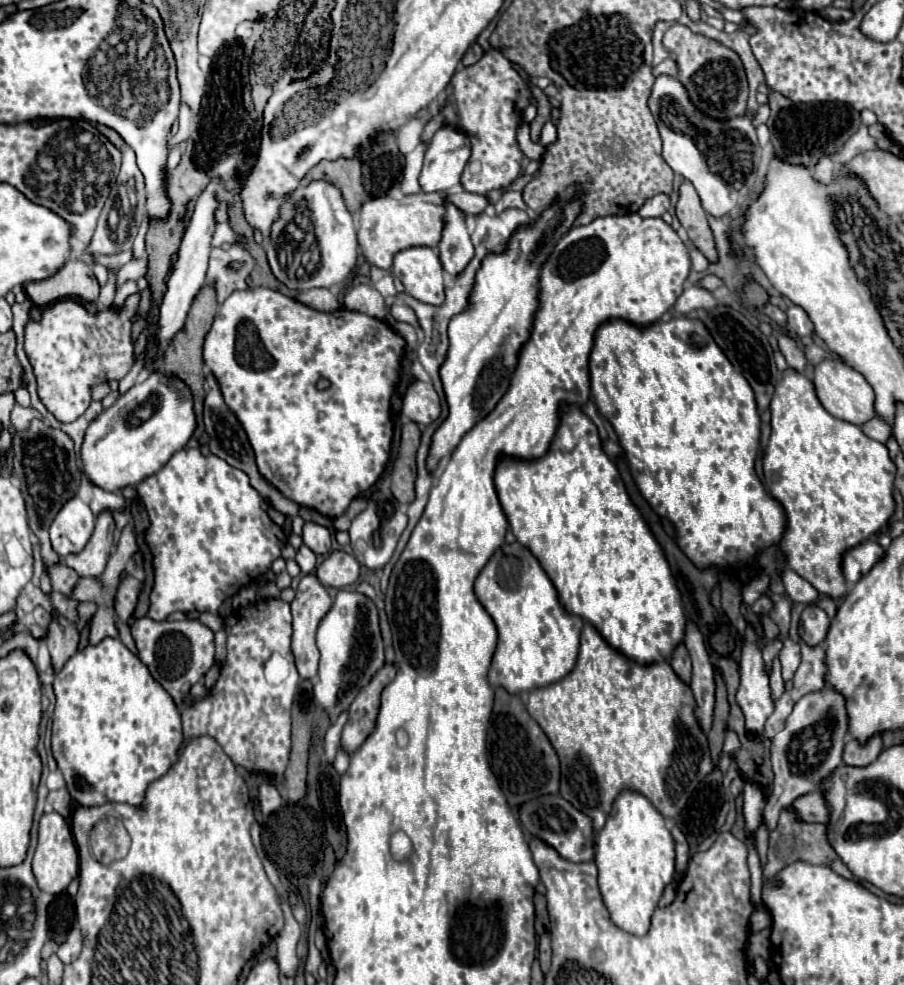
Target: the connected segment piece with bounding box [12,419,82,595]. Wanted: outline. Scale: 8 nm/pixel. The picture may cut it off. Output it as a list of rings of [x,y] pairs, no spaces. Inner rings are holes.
[[[40,419],[30,421],[28,429],[12,433],[12,467],[16,477],[20,479],[20,489],[26,499],[26,509],[28,509],[28,521],[30,529],[38,539],[40,545],[40,555],[44,561],[44,573],[40,578],[40,589],[50,595],[52,593],[52,583],[46,573],[48,567],[60,563],[60,557],[52,551],[50,539],[48,539],[48,529],[60,511],[60,507],[70,501],[80,487],[82,473],[80,473],[80,461],[74,451],[74,441],[62,431],[62,429],[52,429]]]

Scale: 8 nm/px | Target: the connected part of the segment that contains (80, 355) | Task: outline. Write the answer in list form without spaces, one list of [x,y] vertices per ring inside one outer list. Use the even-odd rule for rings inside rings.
[[[132,295],[126,299],[122,309],[106,309],[100,313],[88,313],[80,303],[76,303],[74,299],[64,299],[58,301],[46,309],[42,309],[42,319],[40,321],[30,321],[26,327],[26,343],[24,349],[28,353],[28,359],[34,367],[36,379],[38,379],[38,395],[42,399],[42,403],[48,407],[48,411],[52,411],[56,415],[58,421],[62,423],[70,423],[74,419],[78,419],[90,405],[92,397],[90,397],[90,387],[94,383],[102,383],[108,379],[116,379],[120,381],[134,363],[134,347],[132,347],[132,315],[136,313],[140,295]]]

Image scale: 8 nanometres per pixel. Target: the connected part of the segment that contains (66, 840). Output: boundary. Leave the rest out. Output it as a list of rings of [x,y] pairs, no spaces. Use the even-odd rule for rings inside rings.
[[[48,813],[48,815],[42,815],[42,819],[40,819],[38,845],[36,845],[36,853],[32,859],[32,871],[34,871],[34,877],[38,881],[38,887],[46,893],[52,893],[52,895],[66,891],[70,881],[78,875],[76,843],[74,843],[68,821],[58,813]]]

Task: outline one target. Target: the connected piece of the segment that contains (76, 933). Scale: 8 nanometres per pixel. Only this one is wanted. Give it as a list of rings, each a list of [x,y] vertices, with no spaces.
[[[72,927],[68,933],[68,939],[60,945],[58,949],[58,957],[62,959],[62,963],[72,963],[82,951],[82,935],[78,927]]]

